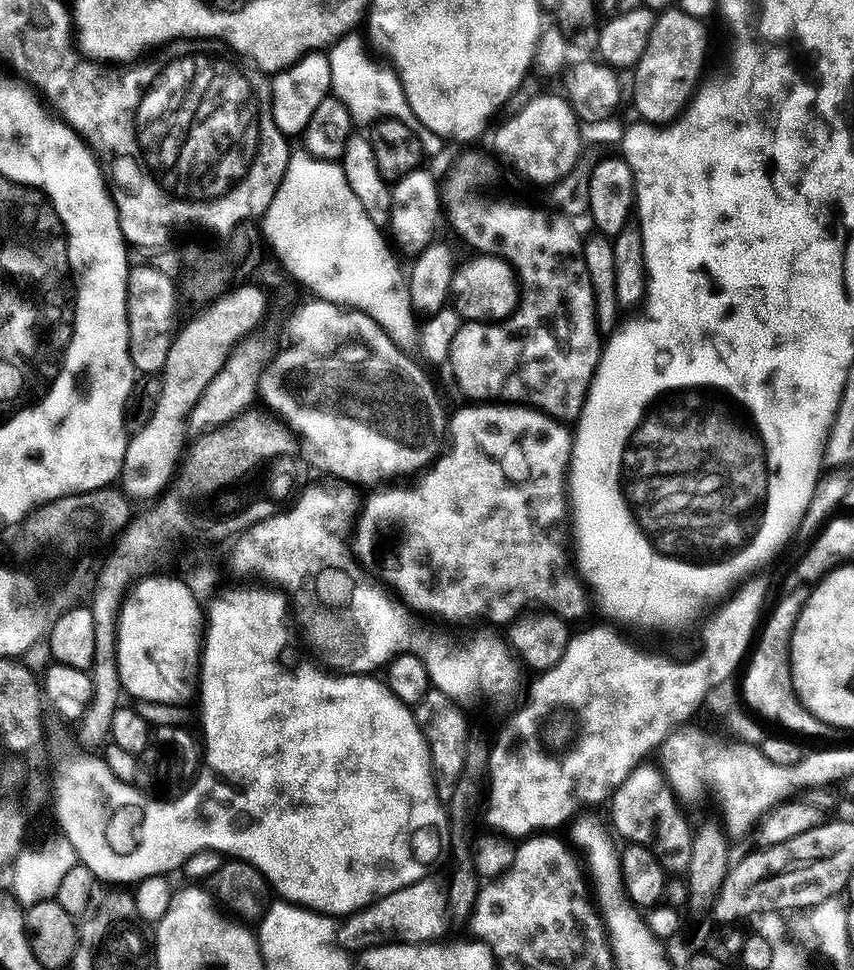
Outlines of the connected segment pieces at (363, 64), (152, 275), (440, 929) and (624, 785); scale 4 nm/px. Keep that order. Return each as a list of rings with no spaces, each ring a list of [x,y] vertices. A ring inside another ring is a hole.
[[[357,34],[341,36],[335,44],[327,49],[326,55],[330,62],[330,74],[332,75],[332,92],[343,99],[348,112],[357,125],[371,125],[382,119],[400,120],[410,130],[416,133],[420,139],[421,153],[440,152],[446,148],[446,142],[438,134],[434,134],[428,128],[420,127],[414,110],[410,110],[407,98],[400,85],[400,77],[391,67],[379,64],[374,57],[368,53],[364,40]]]
[[[149,262],[129,267],[126,290],[126,318],[128,319],[128,353],[140,374],[160,374],[164,371],[166,354],[170,354],[172,338],[178,328],[176,320],[176,284],[171,276],[162,274]]]
[[[425,878],[398,890],[394,894],[386,894],[380,900],[373,900],[359,912],[343,917],[336,933],[336,944],[341,949],[352,954],[359,954],[366,948],[378,948],[382,944],[394,944],[397,941],[406,944],[427,944],[441,939],[444,932],[444,920],[446,921],[446,896],[432,878]]]
[[[651,762],[642,763],[616,787],[610,797],[615,835],[625,836],[625,841],[650,848],[655,856],[662,858],[665,869],[672,871],[673,868],[676,871],[673,873],[683,873],[688,867],[694,828],[688,825],[679,803],[681,801],[669,784],[663,767],[656,765],[655,768]]]

